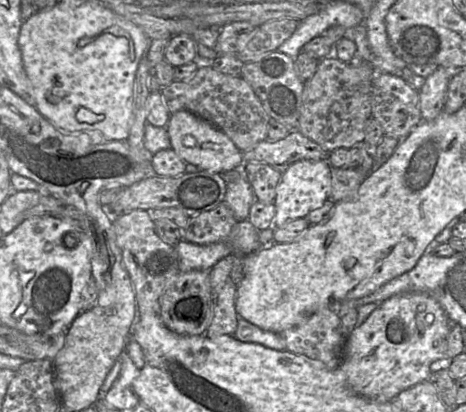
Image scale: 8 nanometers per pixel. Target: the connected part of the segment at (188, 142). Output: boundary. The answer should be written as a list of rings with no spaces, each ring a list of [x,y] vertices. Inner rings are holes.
[[[189,111],[171,114],[166,129],[171,149],[186,163],[197,166],[199,171],[226,173],[244,164],[243,153],[222,130]]]

